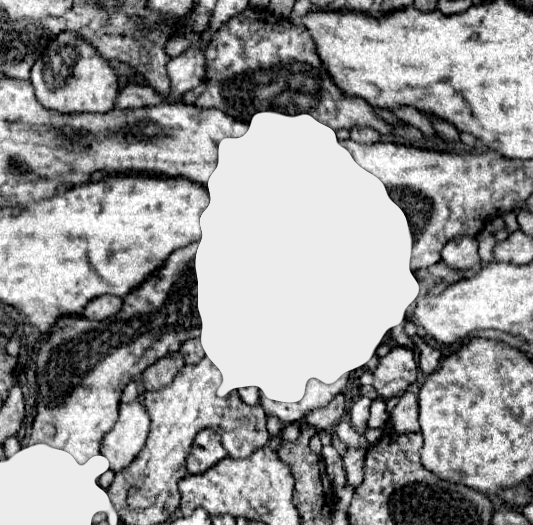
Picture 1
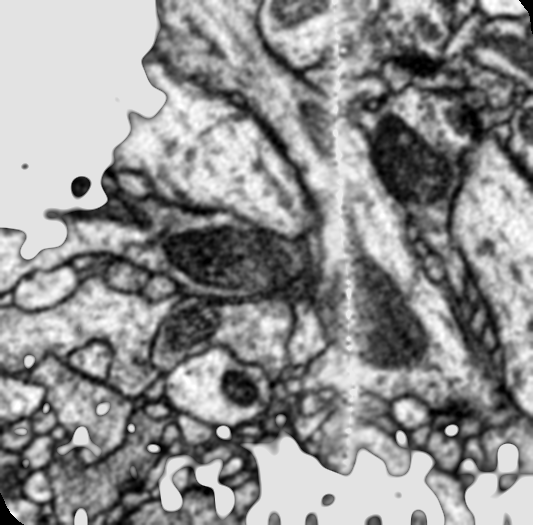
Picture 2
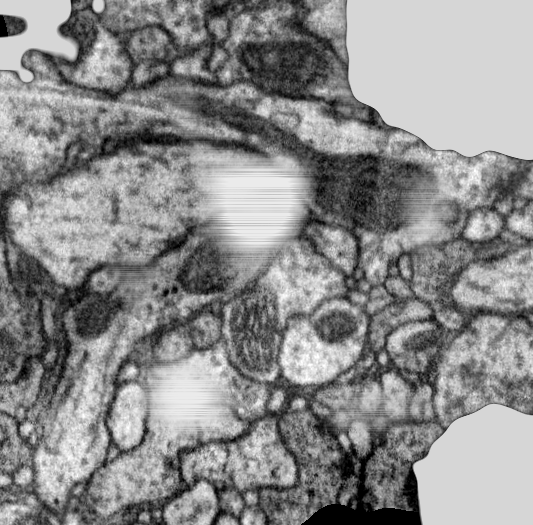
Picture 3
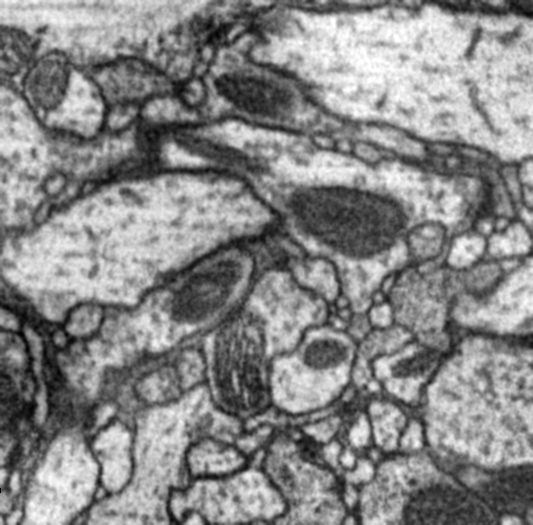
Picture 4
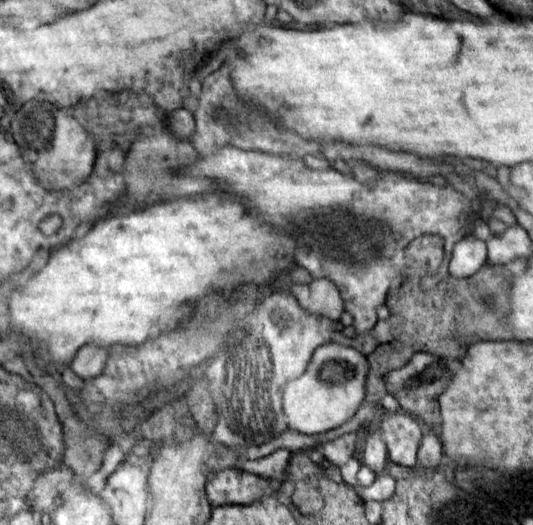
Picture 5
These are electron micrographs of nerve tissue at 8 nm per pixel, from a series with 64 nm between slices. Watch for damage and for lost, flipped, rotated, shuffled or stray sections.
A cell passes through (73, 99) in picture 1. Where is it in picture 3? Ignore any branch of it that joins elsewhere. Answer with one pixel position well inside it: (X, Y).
(91, 57)

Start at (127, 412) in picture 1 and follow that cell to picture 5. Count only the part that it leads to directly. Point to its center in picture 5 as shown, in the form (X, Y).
(126, 491)

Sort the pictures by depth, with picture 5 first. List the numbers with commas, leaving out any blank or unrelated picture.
5, 4, 3, 2, 1

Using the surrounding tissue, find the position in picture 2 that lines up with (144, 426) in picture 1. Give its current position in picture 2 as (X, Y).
(74, 294)

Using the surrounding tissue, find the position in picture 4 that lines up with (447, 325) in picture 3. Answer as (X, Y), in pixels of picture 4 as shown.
(433, 350)

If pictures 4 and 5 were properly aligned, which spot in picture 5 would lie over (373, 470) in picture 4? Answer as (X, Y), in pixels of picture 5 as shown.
(392, 484)

